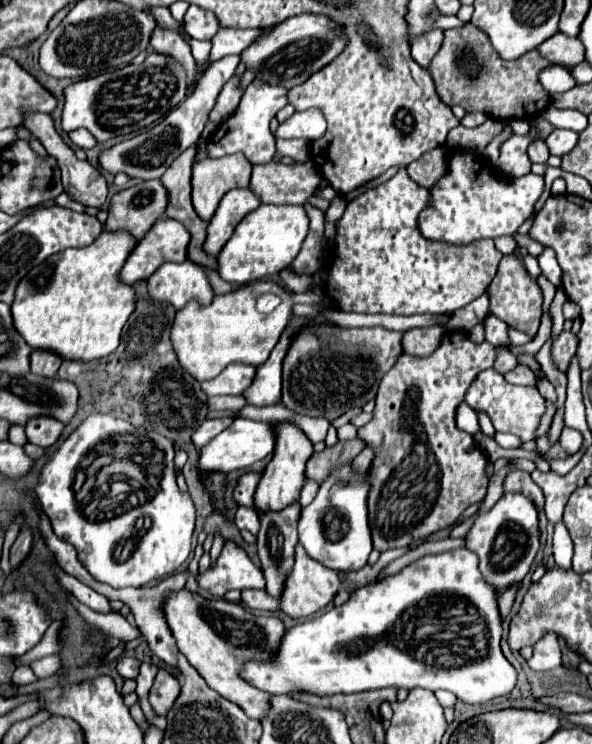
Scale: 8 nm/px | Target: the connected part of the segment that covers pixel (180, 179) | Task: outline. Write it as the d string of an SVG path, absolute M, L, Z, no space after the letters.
M195 146L187 148L163 174L161 184L165 186L167 194L169 194L169 204L165 210L167 218L173 218L177 222L181 222L187 232L191 234L191 242L187 248L187 258L211 268L217 268L217 260L215 256L209 256L203 252L203 242L205 242L205 228L207 222L203 222L191 204L191 166L193 166L193 158L195 158Z

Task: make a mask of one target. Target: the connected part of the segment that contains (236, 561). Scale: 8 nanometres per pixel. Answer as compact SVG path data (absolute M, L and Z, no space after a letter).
M227 540L215 564L197 576L197 584L215 598L221 598L227 590L265 588L261 568L233 540Z

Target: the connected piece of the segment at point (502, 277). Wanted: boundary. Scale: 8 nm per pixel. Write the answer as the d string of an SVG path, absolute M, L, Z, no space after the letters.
M517 252L503 256L493 282L487 288L487 296L489 296L491 314L501 318L509 326L525 332L531 338L537 336L537 330L541 324L541 314L543 314L543 292L541 292L541 286L537 284L537 280L525 270L523 258Z

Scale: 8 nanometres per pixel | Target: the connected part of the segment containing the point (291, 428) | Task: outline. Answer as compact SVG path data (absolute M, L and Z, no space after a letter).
M275 422L275 450L273 458L265 466L257 492L255 492L255 508L257 510L283 510L291 502L299 500L299 492L305 484L305 462L313 454L313 444L305 436L305 432L293 422Z

